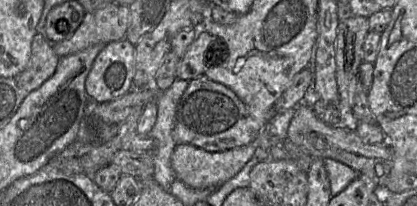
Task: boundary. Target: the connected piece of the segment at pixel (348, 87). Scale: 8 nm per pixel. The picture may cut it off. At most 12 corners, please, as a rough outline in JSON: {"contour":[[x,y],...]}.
{"contour":[[368,18],[339,21],[336,80],[342,125],[352,113]]}

